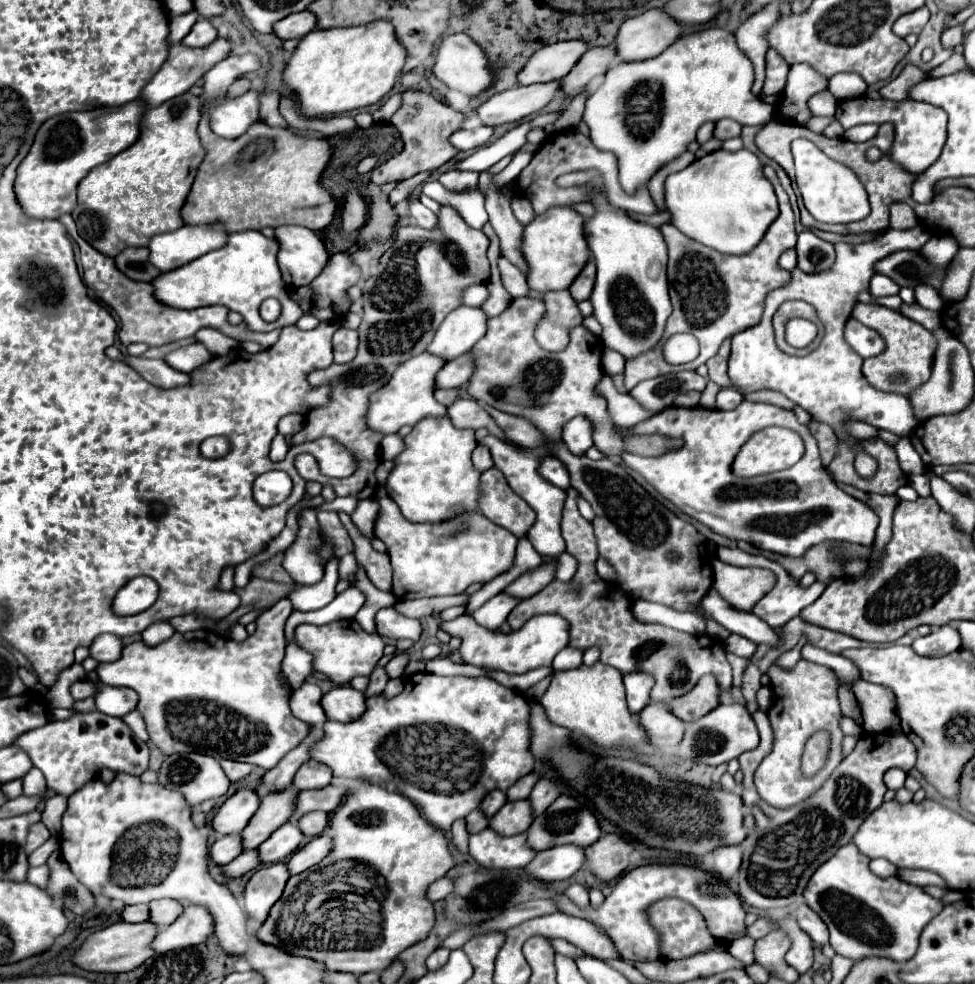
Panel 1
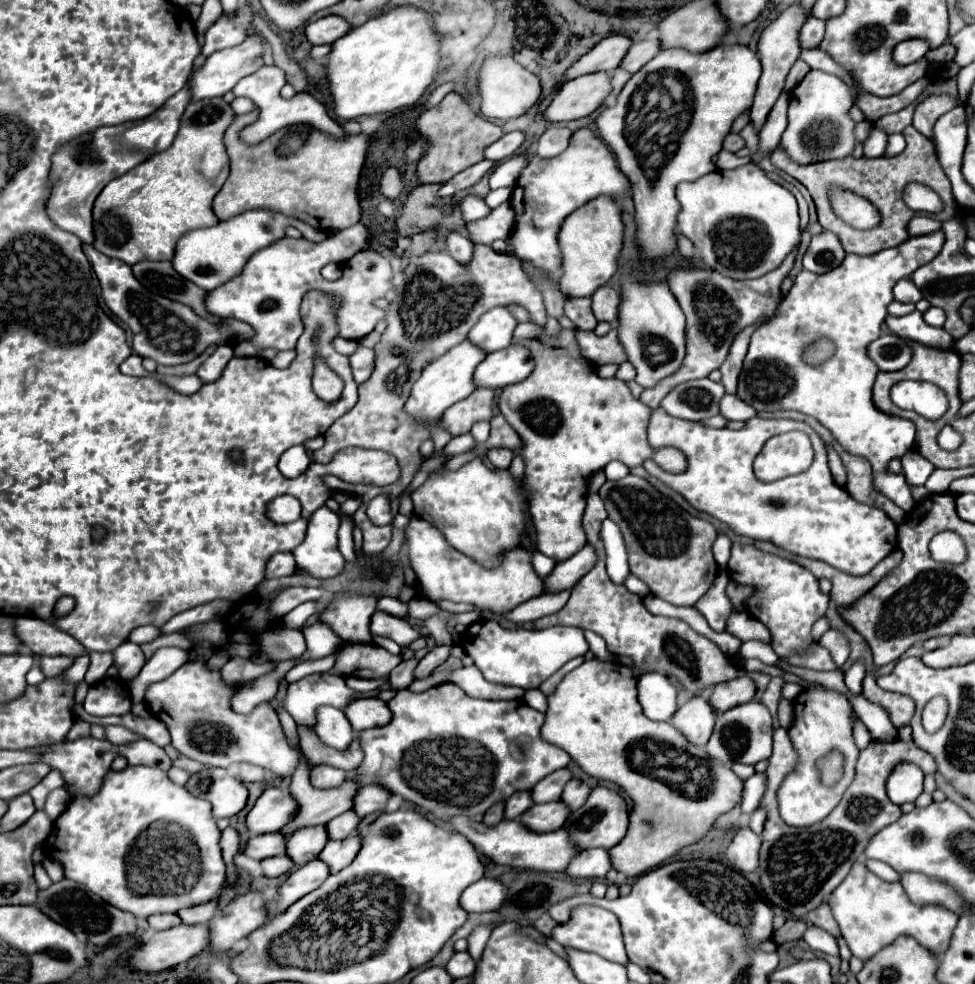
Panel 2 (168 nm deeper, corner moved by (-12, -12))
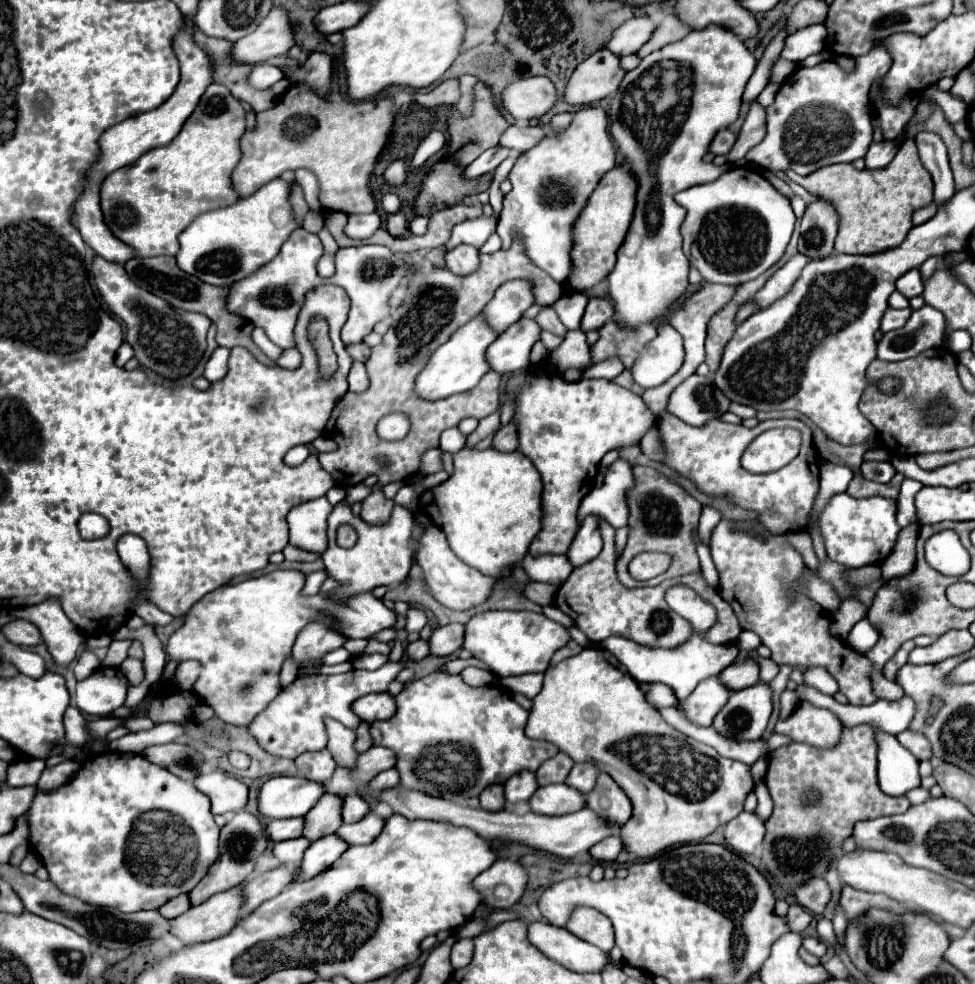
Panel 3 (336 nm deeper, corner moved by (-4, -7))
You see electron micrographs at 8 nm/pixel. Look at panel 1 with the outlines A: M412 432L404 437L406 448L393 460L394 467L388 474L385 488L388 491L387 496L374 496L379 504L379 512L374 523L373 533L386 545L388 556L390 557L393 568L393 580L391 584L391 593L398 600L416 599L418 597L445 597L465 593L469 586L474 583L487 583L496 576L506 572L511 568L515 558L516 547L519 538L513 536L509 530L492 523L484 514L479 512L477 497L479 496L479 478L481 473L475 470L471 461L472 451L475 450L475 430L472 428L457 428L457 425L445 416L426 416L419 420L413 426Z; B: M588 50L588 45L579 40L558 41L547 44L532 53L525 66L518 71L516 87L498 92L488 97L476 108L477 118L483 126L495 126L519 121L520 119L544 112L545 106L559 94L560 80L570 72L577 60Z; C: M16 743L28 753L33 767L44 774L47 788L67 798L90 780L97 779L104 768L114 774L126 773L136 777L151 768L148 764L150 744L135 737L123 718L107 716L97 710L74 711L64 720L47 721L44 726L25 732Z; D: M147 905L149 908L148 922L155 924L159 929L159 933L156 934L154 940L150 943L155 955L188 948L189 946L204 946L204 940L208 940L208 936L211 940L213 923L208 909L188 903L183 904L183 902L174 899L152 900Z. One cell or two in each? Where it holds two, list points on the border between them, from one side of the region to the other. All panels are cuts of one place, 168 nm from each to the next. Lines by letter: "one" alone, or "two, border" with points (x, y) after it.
A: two, border (387, 496), (407, 519), (415, 522), (439, 521), (465, 510), (478, 511)
B: two, border (559, 81), (538, 82), (517, 85)
C: one
D: two, border (184, 904), (182, 911), (169, 924), (159, 929)

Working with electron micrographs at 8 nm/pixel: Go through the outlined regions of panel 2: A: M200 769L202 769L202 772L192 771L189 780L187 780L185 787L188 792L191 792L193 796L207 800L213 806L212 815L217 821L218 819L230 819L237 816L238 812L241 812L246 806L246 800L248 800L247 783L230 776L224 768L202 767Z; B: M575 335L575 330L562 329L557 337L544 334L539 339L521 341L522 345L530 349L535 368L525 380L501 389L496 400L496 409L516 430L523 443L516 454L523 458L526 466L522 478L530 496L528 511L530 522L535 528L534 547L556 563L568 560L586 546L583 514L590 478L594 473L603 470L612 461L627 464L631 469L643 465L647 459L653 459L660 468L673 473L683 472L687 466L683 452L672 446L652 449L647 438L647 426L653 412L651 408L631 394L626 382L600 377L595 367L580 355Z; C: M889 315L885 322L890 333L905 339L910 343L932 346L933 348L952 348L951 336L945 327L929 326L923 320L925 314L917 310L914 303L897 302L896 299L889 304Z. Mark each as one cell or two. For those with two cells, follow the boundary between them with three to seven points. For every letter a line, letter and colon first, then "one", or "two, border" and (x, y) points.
A: one
B: one
C: two, border (916, 310), (905, 315), (889, 315)

